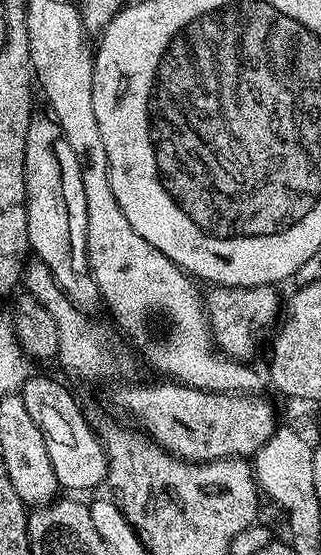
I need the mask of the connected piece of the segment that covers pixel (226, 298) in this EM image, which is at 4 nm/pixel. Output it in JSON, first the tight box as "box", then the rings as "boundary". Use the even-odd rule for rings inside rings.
{"box":[206,286,282,360],"boundary":[[[221,286],[209,290],[212,291],[206,294],[206,313],[219,353],[237,360],[248,360],[248,357],[259,348],[260,341],[264,338],[264,333],[268,329],[271,331],[281,317],[282,302],[280,306],[279,296],[275,294],[275,289],[272,286]]]}

